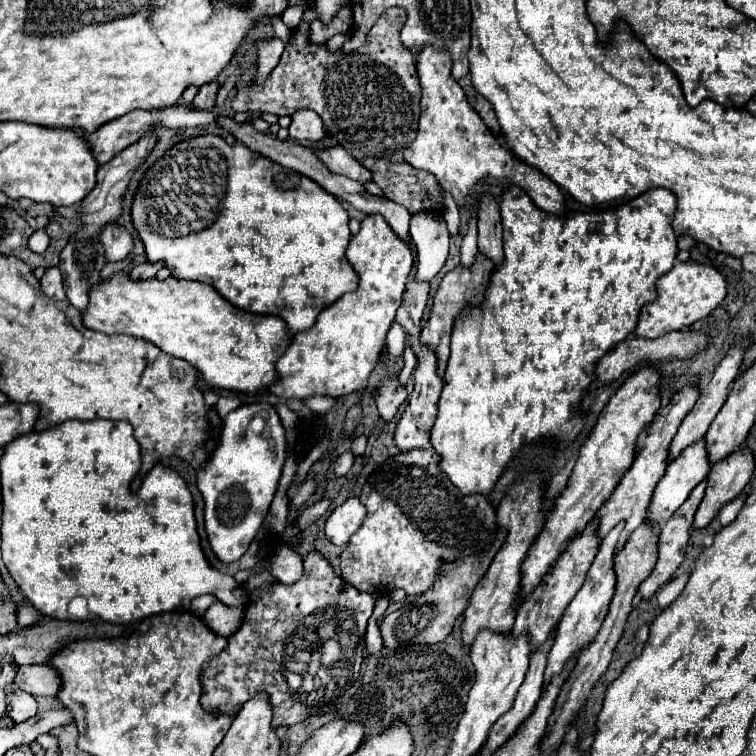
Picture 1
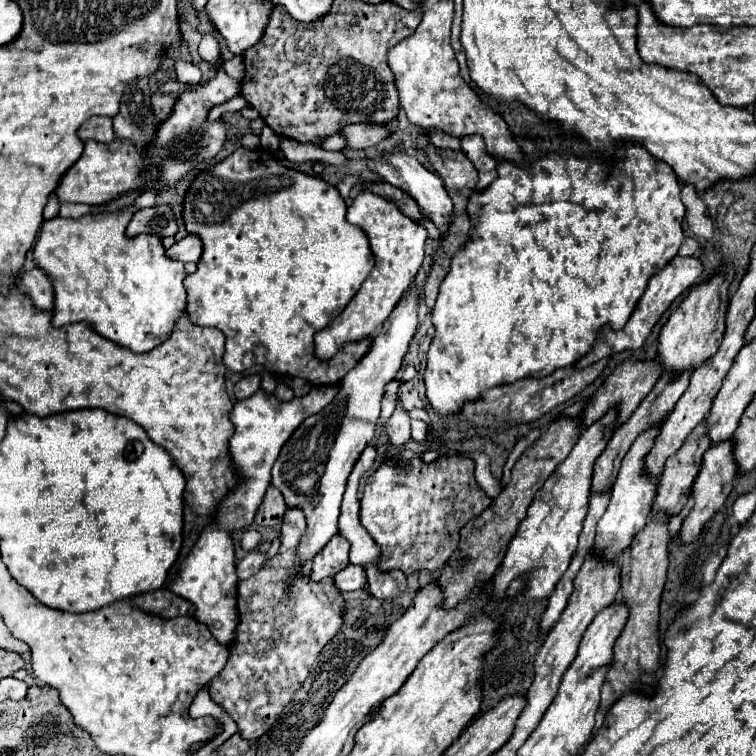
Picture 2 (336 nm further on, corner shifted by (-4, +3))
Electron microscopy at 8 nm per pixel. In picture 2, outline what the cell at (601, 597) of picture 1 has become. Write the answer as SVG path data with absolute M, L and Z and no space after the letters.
M652 427L652 431L646 431L644 435L640 435L640 439L636 439L636 443L632 443L632 447L630 447L628 455L624 457L624 463L618 471L618 479L612 485L608 509L602 515L602 519L598 521L598 531L596 531L596 553L604 561L616 561L620 557L620 553L624 551L624 547L628 547L632 543L634 535L646 525L646 521L652 513L652 501L654 501L656 489L658 489L658 477L650 477L646 473L644 459L648 455L648 451L652 449L658 433L660 433L660 429Z

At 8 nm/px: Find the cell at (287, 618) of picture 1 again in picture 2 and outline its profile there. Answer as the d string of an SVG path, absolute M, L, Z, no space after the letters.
M290 507L282 519L282 531L280 531L282 535L280 535L278 555L272 557L270 561L266 561L264 567L256 575L238 583L240 623L238 623L238 631L236 631L236 641L230 649L226 667L208 683L212 701L226 709L226 713L234 719L234 723L238 725L238 733L244 739L258 739L276 723L276 719L280 717L284 707L292 701L294 693L302 687L302 683L308 677L310 667L318 659L322 647L342 627L344 601L340 597L340 591L334 587L332 579L314 583L312 579L308 579L300 573L296 577L294 587L290 591L284 591L284 581L290 575L290 569L294 565L296 545L298 545L298 539L304 529L306 529L304 513L298 507Z

